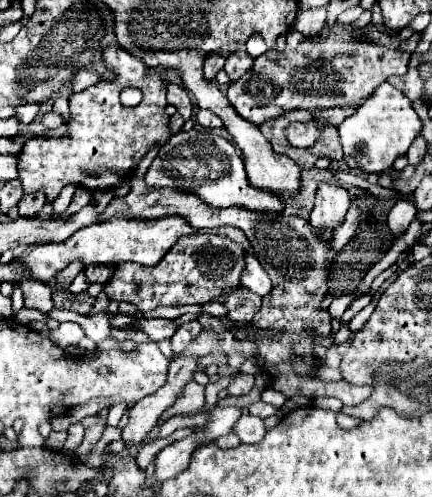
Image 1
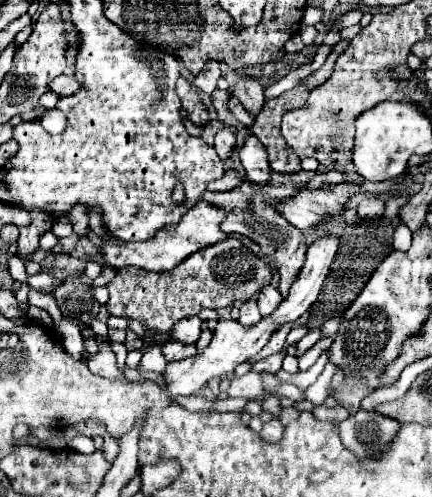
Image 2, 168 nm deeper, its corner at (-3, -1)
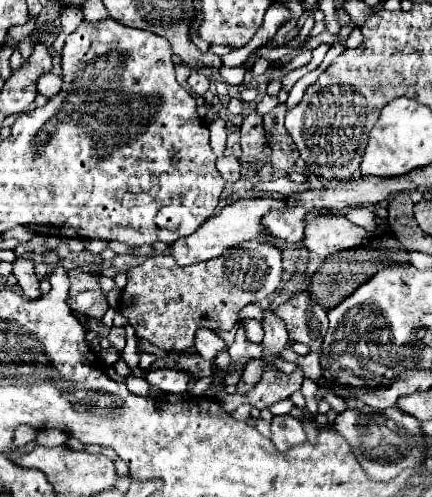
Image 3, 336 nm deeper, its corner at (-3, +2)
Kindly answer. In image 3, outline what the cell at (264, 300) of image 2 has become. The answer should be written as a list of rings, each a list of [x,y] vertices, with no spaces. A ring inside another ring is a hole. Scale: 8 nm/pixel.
[[[270,307],[264,309],[262,327],[264,327],[264,339],[262,339],[262,345],[264,345],[264,361],[268,365],[274,365],[274,359],[278,359],[278,353],[286,347],[288,331],[286,331],[284,321]]]

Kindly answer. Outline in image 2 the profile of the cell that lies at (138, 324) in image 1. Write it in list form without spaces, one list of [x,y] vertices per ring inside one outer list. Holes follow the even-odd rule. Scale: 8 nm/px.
[[[198,316],[194,318],[186,318],[182,322],[178,322],[178,326],[174,326],[174,330],[170,332],[174,340],[182,342],[182,344],[196,344],[202,332],[202,320]]]

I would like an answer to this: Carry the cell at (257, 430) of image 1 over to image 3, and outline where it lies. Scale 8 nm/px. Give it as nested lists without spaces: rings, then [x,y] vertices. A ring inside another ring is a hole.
[[[278,415],[272,419],[272,443],[278,451],[288,451],[294,445],[306,441],[306,433],[302,429],[302,421],[292,415]]]

